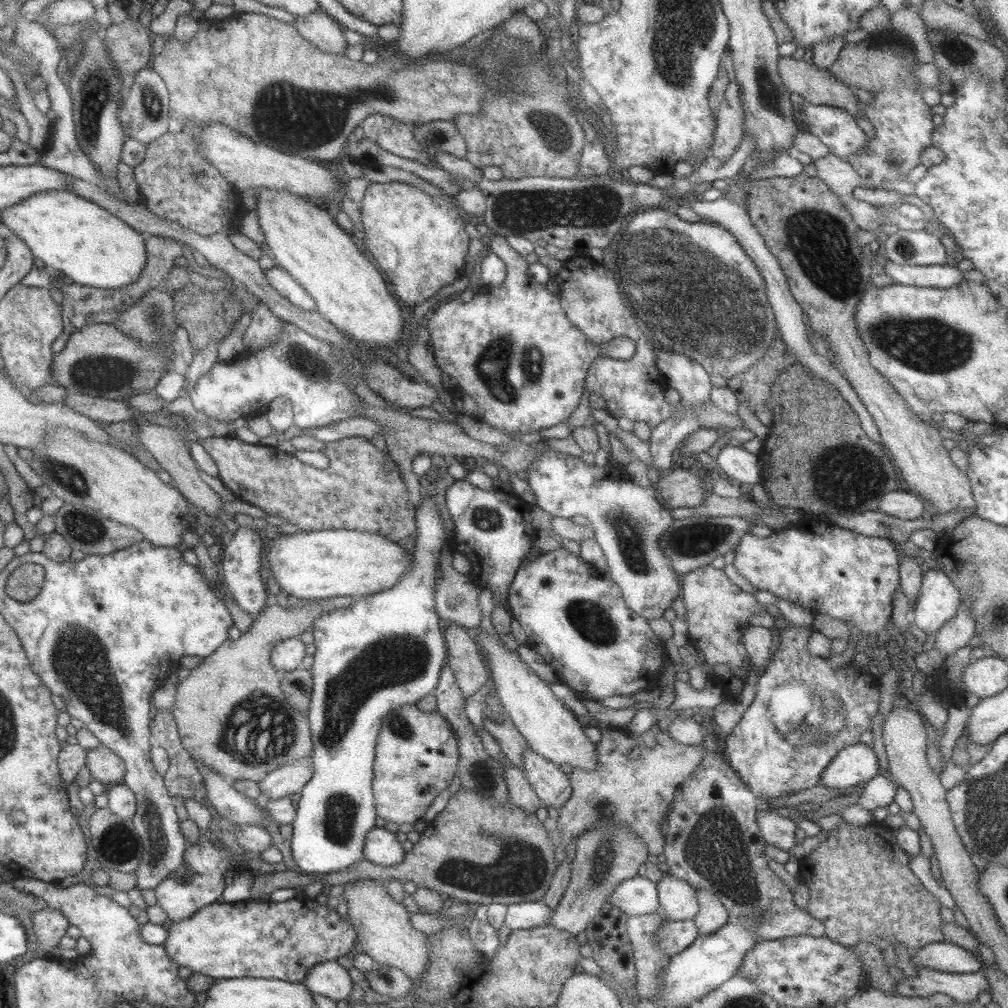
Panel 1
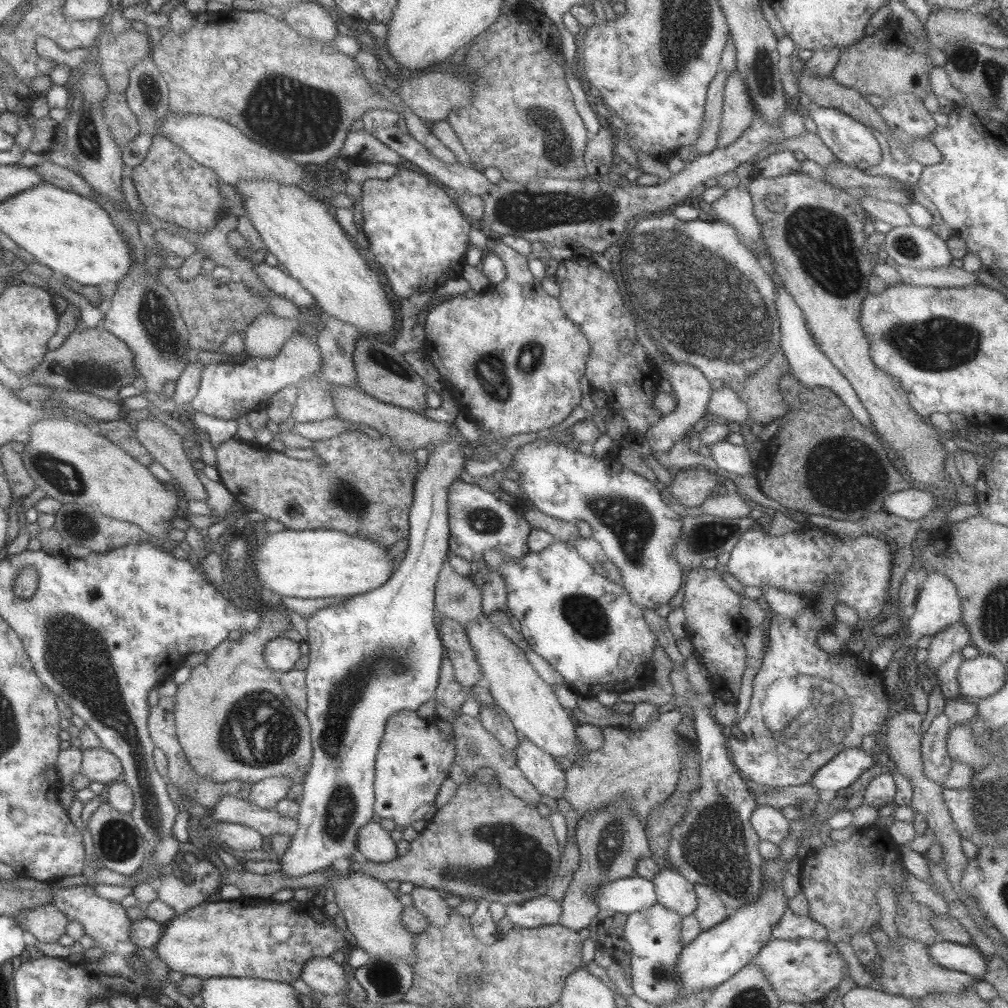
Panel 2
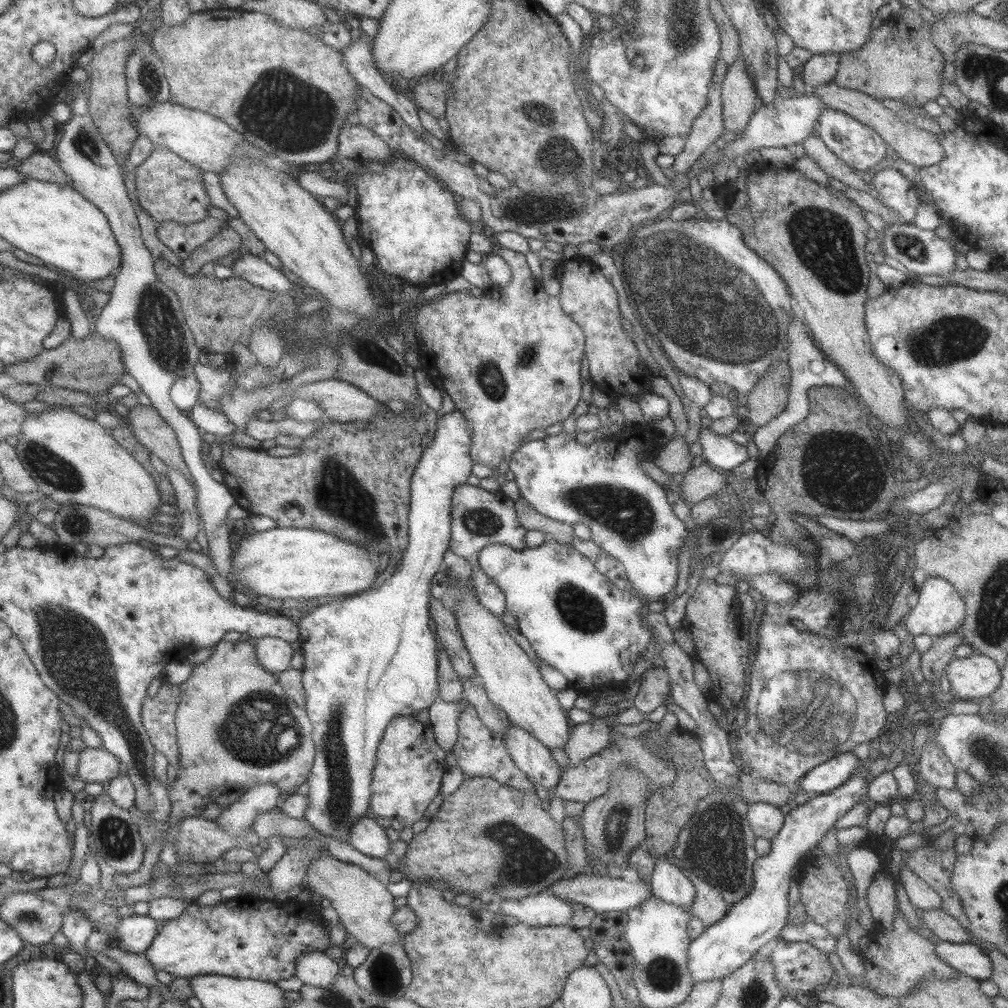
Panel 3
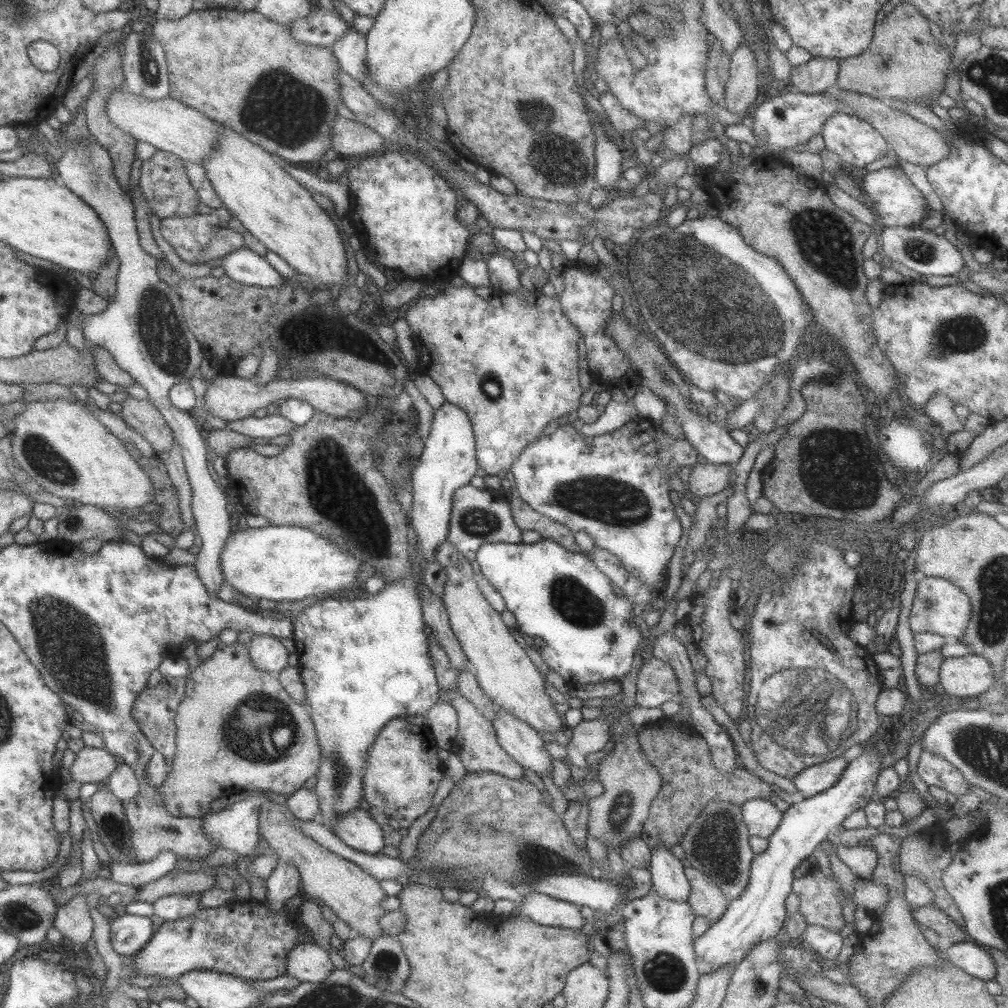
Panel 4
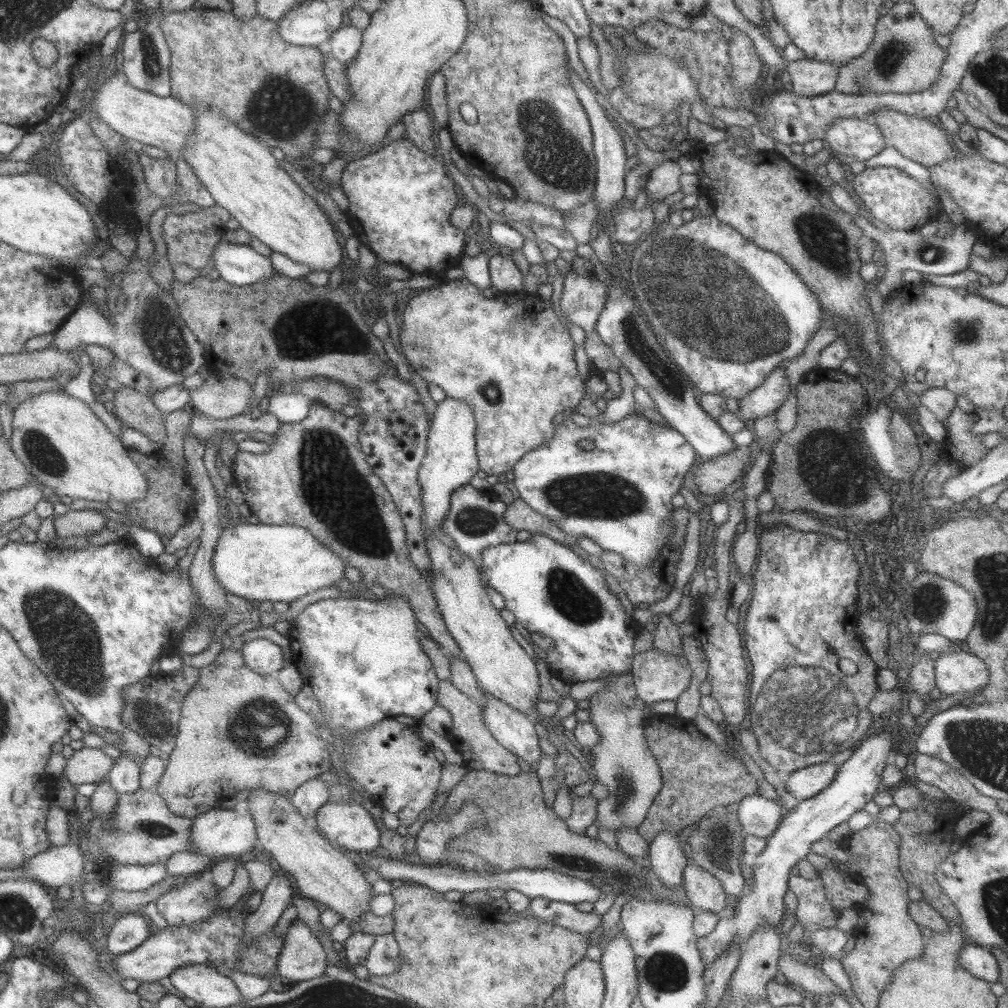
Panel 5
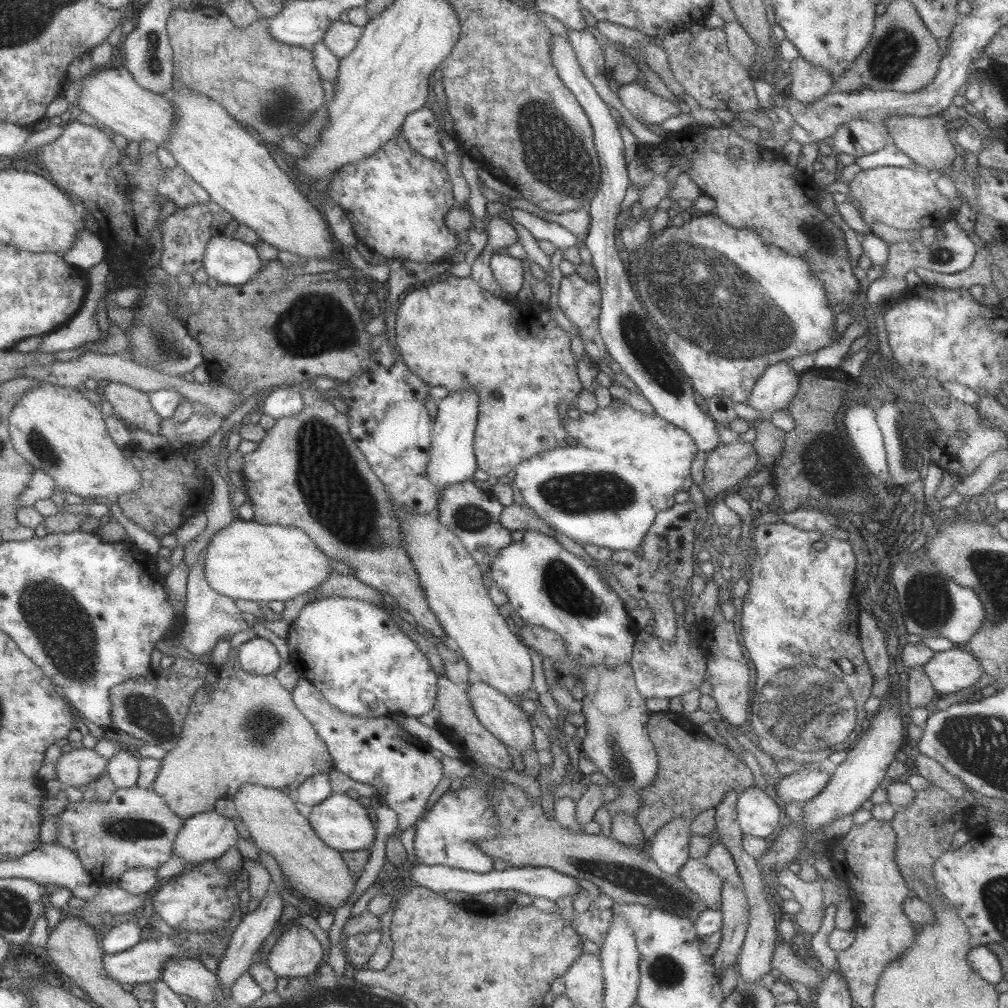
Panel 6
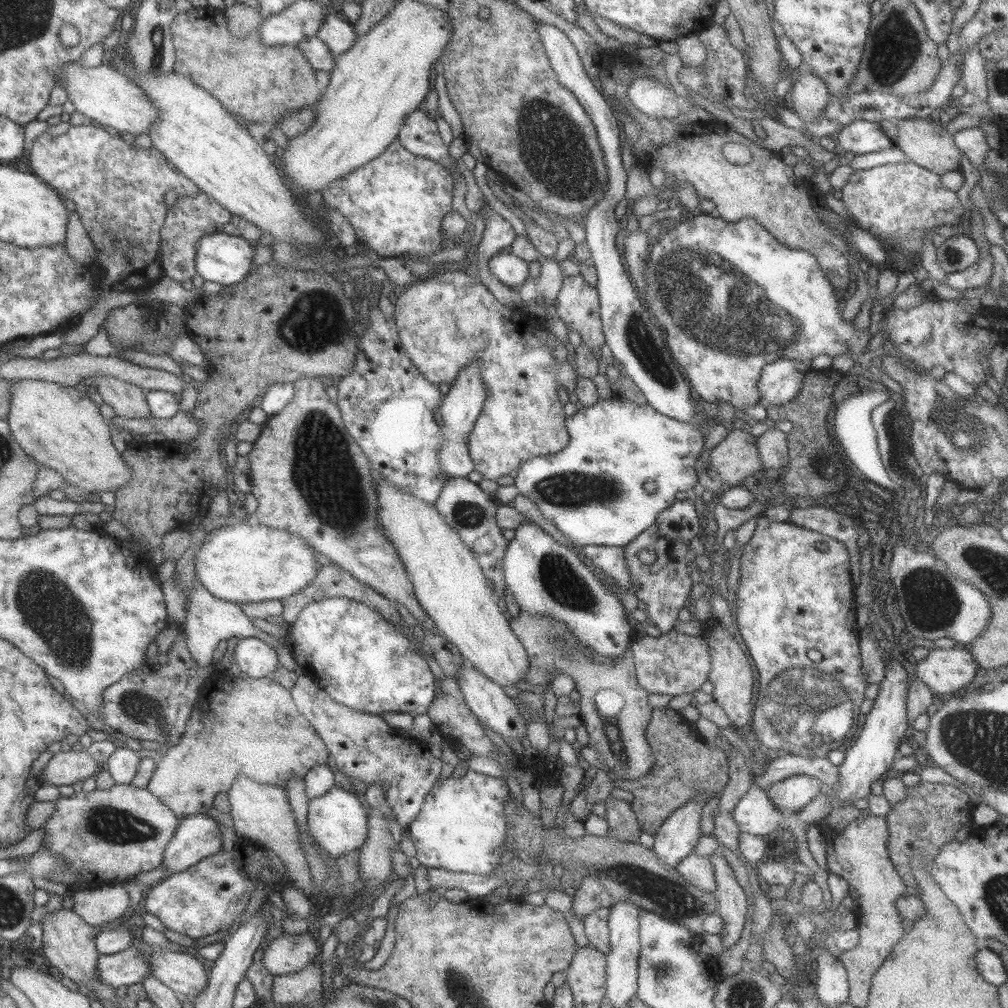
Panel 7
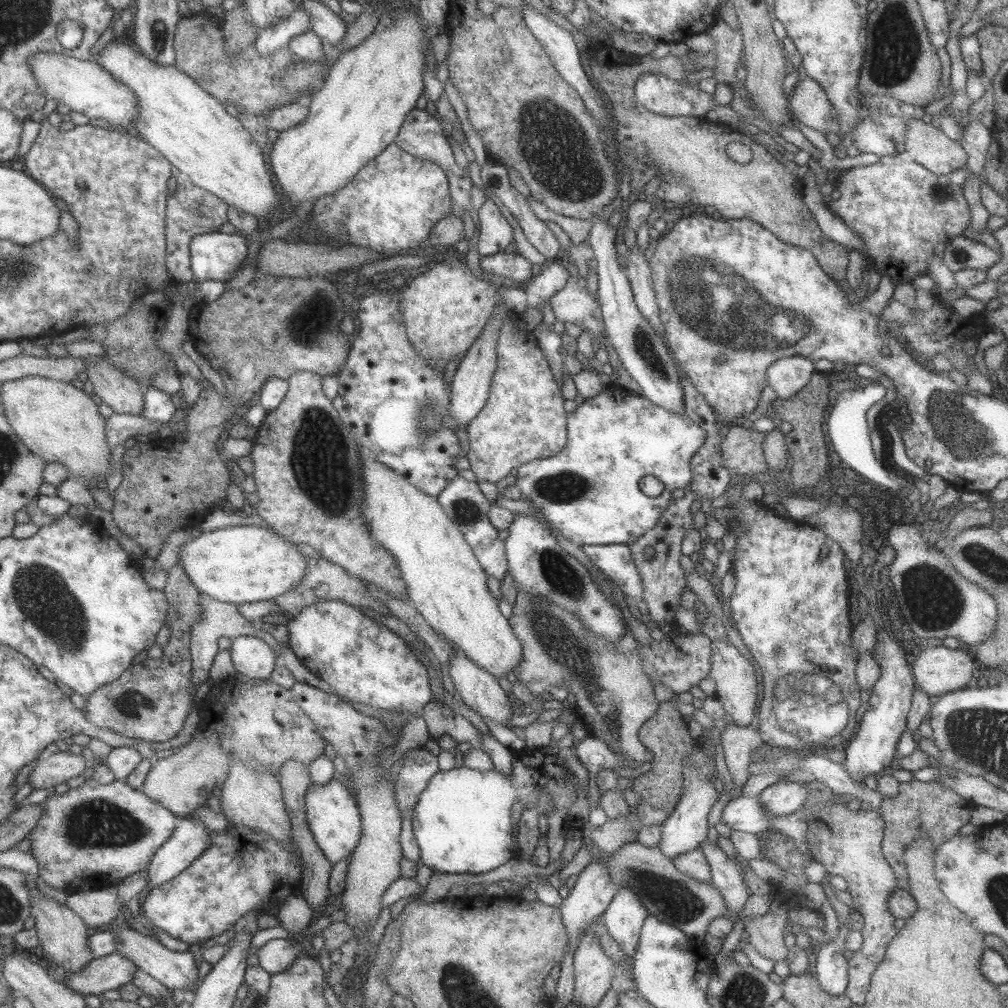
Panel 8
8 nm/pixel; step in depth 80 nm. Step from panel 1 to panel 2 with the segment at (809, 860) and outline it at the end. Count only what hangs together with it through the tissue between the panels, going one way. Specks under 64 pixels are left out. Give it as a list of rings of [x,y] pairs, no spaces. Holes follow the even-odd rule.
[[[859,828],[849,840],[831,842],[810,851],[800,862],[798,884],[807,901],[808,916],[822,924],[828,942],[847,942],[856,932],[877,930],[879,920],[878,900],[875,895],[879,885],[886,884],[895,898],[895,918],[898,934],[906,939],[921,941],[928,947],[941,941],[930,920],[936,914],[929,907],[913,901],[905,884],[905,870],[897,844],[884,828]]]

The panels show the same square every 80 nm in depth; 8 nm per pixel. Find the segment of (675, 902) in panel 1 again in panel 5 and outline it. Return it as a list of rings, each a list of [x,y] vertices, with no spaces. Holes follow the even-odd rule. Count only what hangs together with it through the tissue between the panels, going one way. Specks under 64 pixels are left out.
[[[659,832],[648,844],[650,870],[668,887],[681,887],[683,870],[688,864],[679,847],[679,836],[673,832]]]

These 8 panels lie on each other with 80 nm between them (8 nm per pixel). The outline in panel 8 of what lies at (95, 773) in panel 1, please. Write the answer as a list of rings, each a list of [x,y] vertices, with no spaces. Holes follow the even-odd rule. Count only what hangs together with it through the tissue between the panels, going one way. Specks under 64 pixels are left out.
[[[68,751],[43,754],[36,759],[27,775],[26,782],[35,790],[54,790],[56,784],[65,783],[73,776],[83,774],[85,763],[81,754]]]

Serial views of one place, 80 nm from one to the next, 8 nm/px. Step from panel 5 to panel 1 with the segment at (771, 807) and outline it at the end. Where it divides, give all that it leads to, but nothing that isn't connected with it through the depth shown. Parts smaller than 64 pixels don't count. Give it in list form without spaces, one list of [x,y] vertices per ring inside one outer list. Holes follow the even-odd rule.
[[[765,806],[757,810],[754,823],[765,843],[787,852],[795,844],[795,824],[775,810],[767,811]]]

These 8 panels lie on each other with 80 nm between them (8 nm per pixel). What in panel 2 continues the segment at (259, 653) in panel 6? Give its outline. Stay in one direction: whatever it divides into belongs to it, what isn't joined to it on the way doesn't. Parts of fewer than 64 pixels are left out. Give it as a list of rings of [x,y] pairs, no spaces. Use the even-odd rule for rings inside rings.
[[[275,638],[263,645],[262,659],[271,670],[278,673],[293,669],[299,655],[298,643],[287,638]]]

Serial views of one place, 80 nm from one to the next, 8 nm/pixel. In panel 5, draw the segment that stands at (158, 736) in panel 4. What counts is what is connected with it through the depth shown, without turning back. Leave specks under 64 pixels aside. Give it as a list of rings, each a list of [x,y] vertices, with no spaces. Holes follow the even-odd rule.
[[[182,664],[178,670],[147,675],[137,682],[132,682],[120,692],[122,707],[120,721],[125,728],[130,728],[142,736],[151,747],[169,754],[176,741],[180,710],[185,695],[193,688],[199,678],[200,668]]]

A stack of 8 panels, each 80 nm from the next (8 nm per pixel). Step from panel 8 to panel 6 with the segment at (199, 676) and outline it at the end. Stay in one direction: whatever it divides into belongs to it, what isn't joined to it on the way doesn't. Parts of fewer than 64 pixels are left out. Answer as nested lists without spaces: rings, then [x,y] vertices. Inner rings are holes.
[[[204,552],[200,559],[192,566],[186,578],[186,591],[184,600],[184,610],[181,612],[185,617],[181,626],[181,645],[188,653],[195,658],[201,658],[210,651],[221,637],[231,637],[238,632],[245,632],[249,626],[241,617],[241,611],[233,603],[233,599],[215,592],[203,576]]]

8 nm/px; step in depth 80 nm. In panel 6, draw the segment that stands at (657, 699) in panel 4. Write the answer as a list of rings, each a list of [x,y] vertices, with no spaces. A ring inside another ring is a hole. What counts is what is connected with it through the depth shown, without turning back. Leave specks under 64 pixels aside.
[[[677,628],[675,640],[665,644],[663,640],[649,638],[647,642],[637,642],[632,646],[630,665],[636,689],[645,698],[668,698],[681,696],[698,689],[704,680],[706,658],[699,646],[689,646],[688,629]]]

